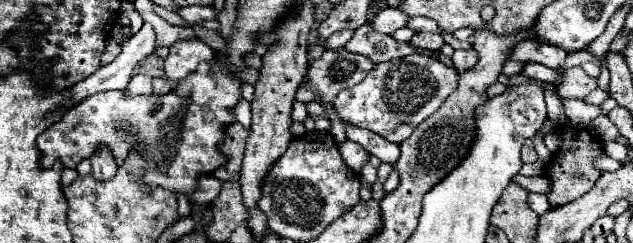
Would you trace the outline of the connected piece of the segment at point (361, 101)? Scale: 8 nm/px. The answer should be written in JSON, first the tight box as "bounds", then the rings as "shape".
{"bounds":[334,53,456,143],"shape":[[[412,53],[398,61],[376,63],[376,67],[362,83],[340,91],[334,107],[342,121],[370,129],[392,143],[402,143],[410,137],[416,125],[428,119],[442,105],[442,101],[456,89],[456,85],[456,69],[446,67],[438,59]]]}

